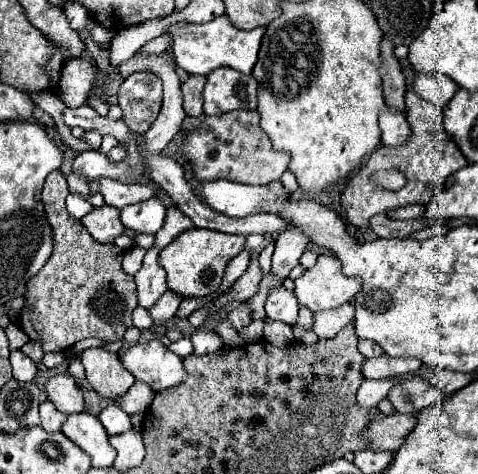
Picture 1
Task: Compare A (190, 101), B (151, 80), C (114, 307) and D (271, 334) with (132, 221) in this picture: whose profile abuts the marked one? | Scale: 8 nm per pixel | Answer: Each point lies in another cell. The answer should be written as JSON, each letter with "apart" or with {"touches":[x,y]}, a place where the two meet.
{"A":"apart","B":"apart","C":"apart","D":"apart"}

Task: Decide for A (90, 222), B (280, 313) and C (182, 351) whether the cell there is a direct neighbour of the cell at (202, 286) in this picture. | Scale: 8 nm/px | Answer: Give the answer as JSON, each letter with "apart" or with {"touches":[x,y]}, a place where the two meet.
{"A":"apart","B":"apart","C":"apart"}

